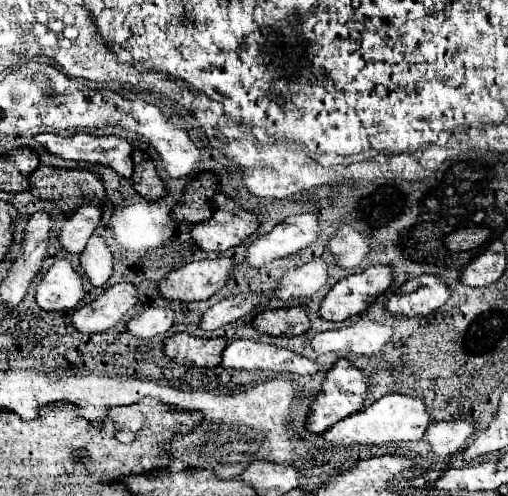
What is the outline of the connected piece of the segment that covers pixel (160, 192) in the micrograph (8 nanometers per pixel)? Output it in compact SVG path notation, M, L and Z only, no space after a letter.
M134 150L132 160L134 160L134 176L132 176L132 180L134 180L136 192L142 194L146 200L166 198L166 194L168 194L166 184L158 176L154 160L142 150Z

